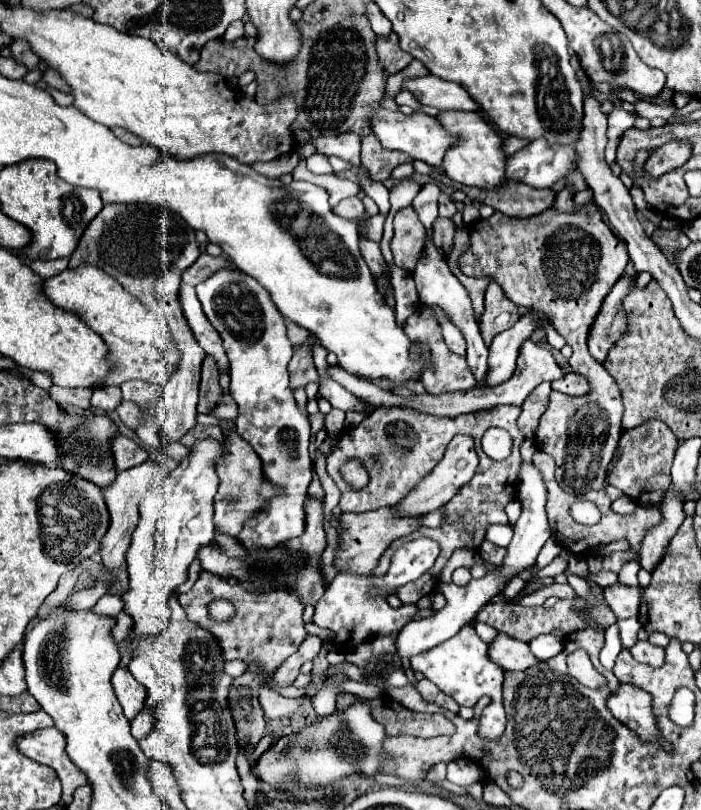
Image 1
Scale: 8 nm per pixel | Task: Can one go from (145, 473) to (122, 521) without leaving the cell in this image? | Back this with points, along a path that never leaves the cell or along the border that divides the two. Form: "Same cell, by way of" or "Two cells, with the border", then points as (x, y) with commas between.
Same cell, by way of (121, 505)

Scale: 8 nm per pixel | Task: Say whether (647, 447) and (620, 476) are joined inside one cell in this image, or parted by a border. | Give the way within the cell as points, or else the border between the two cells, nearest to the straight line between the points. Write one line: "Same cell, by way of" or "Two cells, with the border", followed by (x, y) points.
Same cell, by way of (628, 455)

